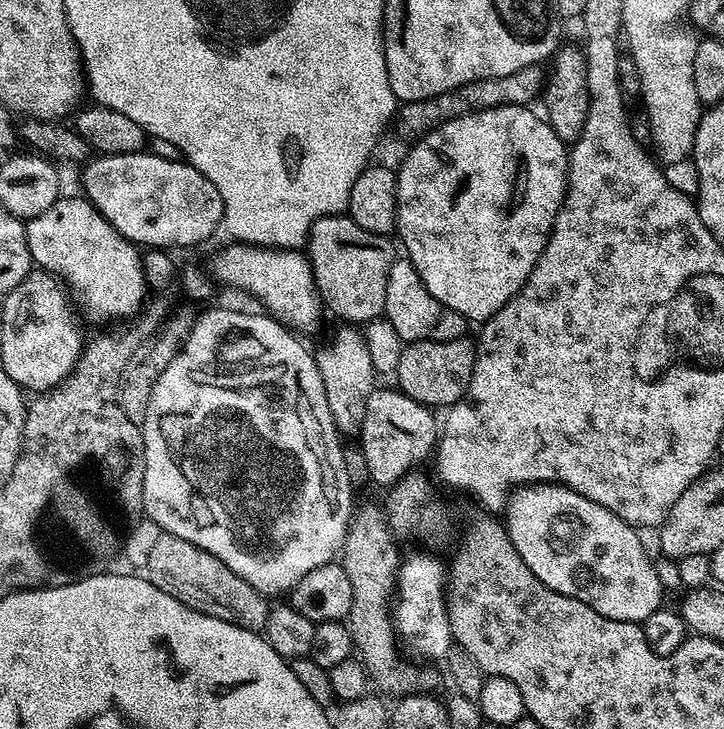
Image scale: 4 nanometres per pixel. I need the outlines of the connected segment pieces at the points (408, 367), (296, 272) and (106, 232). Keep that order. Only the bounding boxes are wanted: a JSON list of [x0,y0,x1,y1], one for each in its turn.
[[394,338,476,406],[211,242,322,334],[27,195,146,320]]

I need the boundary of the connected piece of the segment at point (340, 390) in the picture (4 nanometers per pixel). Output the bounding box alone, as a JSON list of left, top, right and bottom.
[315,326,374,438]

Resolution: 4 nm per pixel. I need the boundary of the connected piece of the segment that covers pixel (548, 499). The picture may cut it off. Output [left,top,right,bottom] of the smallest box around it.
[507,484,666,624]

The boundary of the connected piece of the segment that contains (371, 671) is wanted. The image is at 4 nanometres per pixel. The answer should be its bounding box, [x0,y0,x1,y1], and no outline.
[342,504,440,698]

